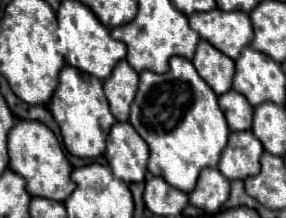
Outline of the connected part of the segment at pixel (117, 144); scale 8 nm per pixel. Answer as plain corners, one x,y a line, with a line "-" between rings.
115,123
111,127
105,155
117,179
125,183
139,183
145,179
149,147
131,123

